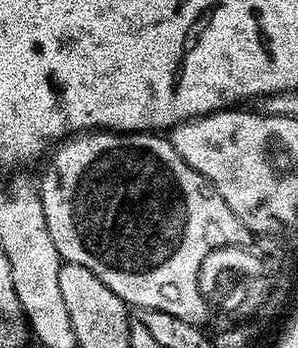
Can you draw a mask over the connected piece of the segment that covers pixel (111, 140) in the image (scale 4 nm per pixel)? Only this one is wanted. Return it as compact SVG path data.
M78 132L60 141L48 153L45 162L45 173L39 179L39 191L43 214L47 218L47 230L51 230L51 242L55 242L55 250L59 250L62 261L87 266L91 274L95 274L108 288L115 290L115 294L119 294L119 298L134 309L163 311L188 324L200 325L205 314L205 304L201 304L201 296L197 296L197 239L205 237L205 228L229 228L229 240L234 250L247 247L251 239L249 228L243 226L243 222L239 222L235 214L231 214L231 206L227 206L227 202L219 198L219 194L205 181L203 174L191 170L191 166L187 166L187 162L179 158L175 146L164 135L151 132Z

